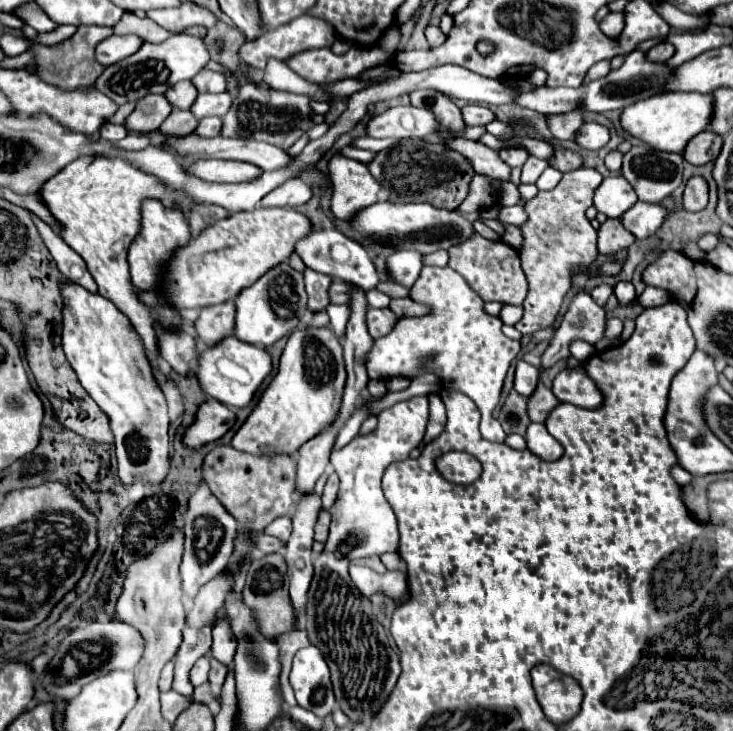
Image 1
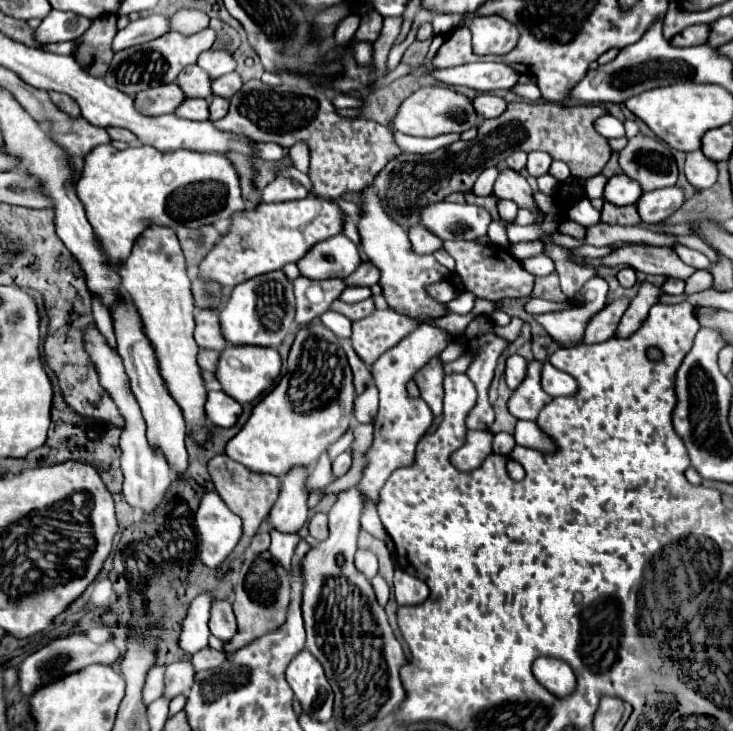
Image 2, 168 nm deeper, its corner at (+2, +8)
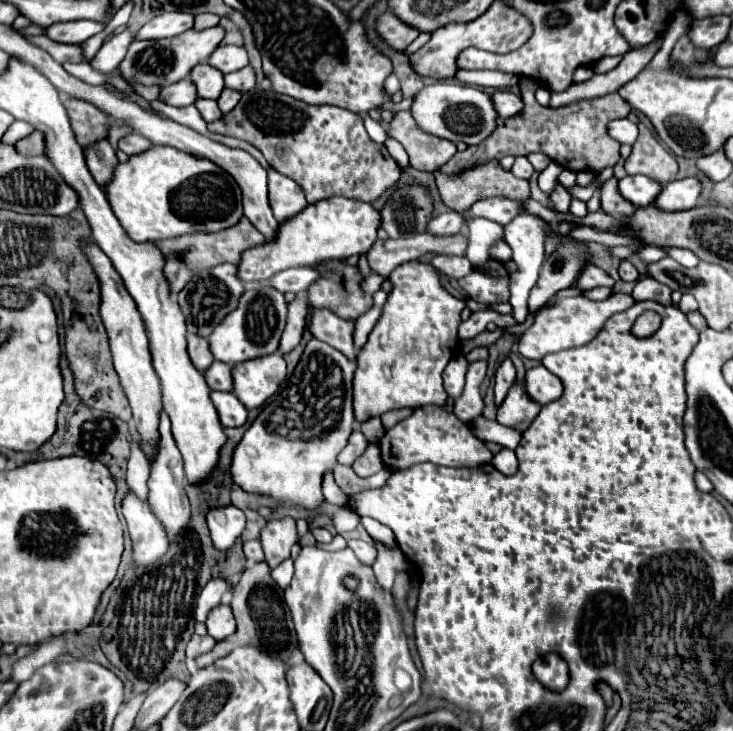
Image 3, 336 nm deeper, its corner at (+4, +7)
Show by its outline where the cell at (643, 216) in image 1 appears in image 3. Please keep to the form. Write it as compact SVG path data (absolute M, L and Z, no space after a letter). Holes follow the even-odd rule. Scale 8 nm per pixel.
M697 178L673 180L663 186L663 190L655 198L653 206L661 206L661 210L667 210L667 212L695 208L699 192L701 192L701 186L699 186Z

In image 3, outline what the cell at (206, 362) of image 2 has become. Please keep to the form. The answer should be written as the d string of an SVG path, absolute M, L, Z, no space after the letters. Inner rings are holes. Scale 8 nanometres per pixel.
M213 362L205 372L203 372L209 388L231 388L231 366L225 362Z

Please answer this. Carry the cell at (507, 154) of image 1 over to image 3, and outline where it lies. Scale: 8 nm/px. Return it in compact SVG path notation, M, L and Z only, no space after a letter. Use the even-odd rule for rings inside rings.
M519 156L519 158L515 158L515 162L511 166L511 174L517 176L517 178L525 178L527 180L533 174L533 166L529 164L529 160L525 156Z

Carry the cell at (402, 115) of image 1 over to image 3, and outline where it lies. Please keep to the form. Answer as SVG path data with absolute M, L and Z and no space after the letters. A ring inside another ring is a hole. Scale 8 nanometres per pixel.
M439 82L433 86L425 86L419 94L415 94L411 116L415 118L419 130L431 136L437 136L437 138L445 138L451 142L465 142L471 146L471 144L481 142L483 138L487 138L493 132L497 112L493 108L491 96L483 94L481 90L463 86L463 84Z

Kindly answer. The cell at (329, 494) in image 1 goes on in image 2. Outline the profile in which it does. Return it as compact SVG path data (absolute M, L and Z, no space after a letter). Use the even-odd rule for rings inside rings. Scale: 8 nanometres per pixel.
M345 451L345 453L341 453L341 455L333 461L333 475L335 475L335 477L343 477L343 475L349 471L349 467L351 467L351 453Z

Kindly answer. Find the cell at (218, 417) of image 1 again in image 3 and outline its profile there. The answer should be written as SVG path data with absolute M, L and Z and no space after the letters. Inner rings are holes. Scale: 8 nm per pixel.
M211 392L211 400L219 412L221 424L227 426L243 426L247 420L247 408L235 398L231 392Z

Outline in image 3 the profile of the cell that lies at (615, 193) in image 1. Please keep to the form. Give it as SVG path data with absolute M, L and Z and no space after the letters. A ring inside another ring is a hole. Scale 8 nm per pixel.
M641 174L625 176L623 180L619 180L619 194L639 208L649 206L657 198L659 192L661 192L661 184L653 182L647 176L641 176Z

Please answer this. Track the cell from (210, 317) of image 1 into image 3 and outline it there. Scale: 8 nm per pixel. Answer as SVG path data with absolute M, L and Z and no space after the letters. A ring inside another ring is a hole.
M189 334L187 336L187 352L191 354L191 362L195 364L197 370L205 370L207 366L211 366L213 358L211 358L211 350L207 346L207 338L199 338L199 334Z

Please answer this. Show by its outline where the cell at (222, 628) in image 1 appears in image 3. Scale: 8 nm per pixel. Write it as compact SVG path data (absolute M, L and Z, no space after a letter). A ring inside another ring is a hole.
M217 606L215 610L211 610L205 624L207 624L209 636L213 636L215 640L223 640L231 636L235 632L235 618L231 612L231 606Z

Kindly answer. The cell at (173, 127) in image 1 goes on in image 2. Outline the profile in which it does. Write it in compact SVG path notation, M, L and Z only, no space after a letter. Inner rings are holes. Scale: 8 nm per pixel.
M185 99L177 107L175 115L191 119L191 121L209 121L209 101L205 101L205 99Z

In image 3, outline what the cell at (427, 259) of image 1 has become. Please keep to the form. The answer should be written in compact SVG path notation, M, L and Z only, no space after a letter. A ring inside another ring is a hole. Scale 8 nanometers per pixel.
M435 256L431 264L439 268L443 274L447 274L449 278L457 278L457 280L467 276L473 268L465 256Z

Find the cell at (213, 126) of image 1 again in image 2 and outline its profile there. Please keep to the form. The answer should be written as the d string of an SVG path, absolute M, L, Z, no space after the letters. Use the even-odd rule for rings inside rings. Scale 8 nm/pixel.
M213 97L211 107L209 107L209 111L211 111L211 121L217 121L217 119L225 117L227 109L229 109L229 99L225 99L225 97Z

